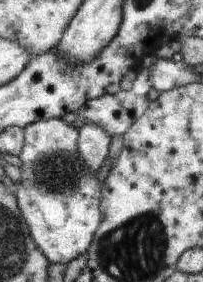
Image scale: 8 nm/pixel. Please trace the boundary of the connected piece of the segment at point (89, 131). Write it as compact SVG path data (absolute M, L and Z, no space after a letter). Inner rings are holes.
M101 124L78 128L78 152L92 172L97 172L108 159L111 140L112 135Z

